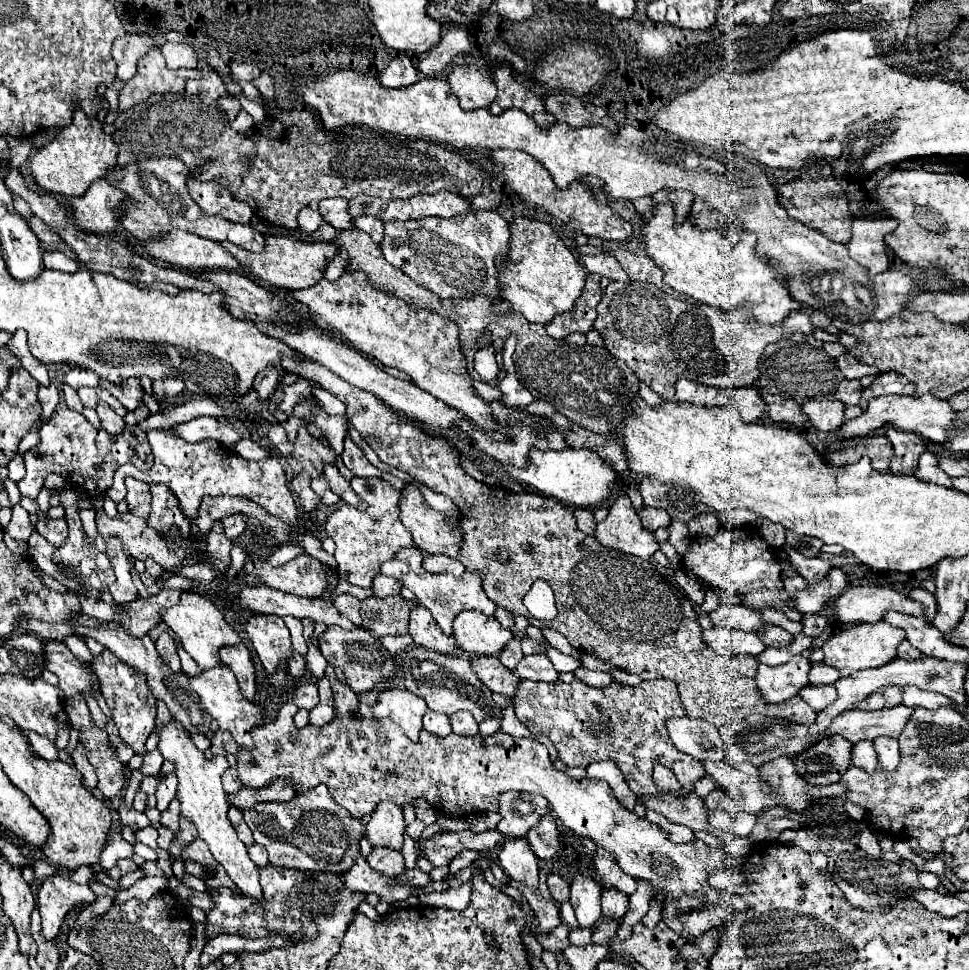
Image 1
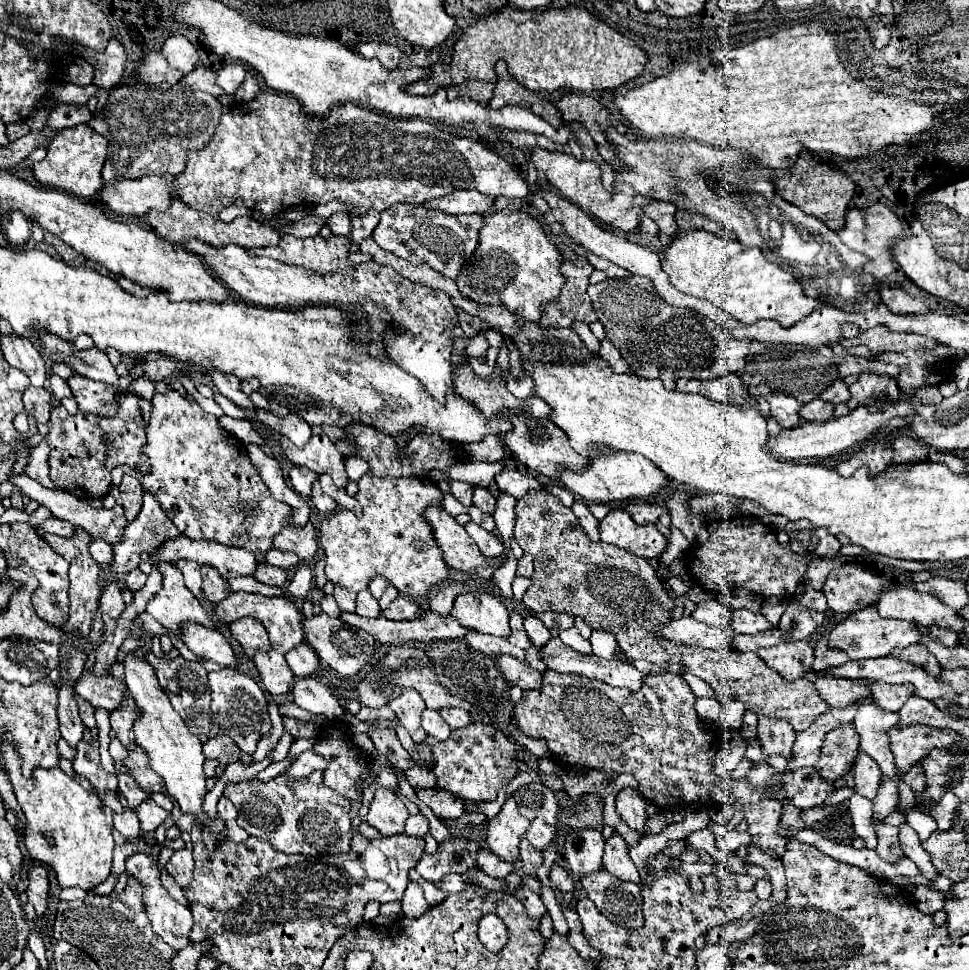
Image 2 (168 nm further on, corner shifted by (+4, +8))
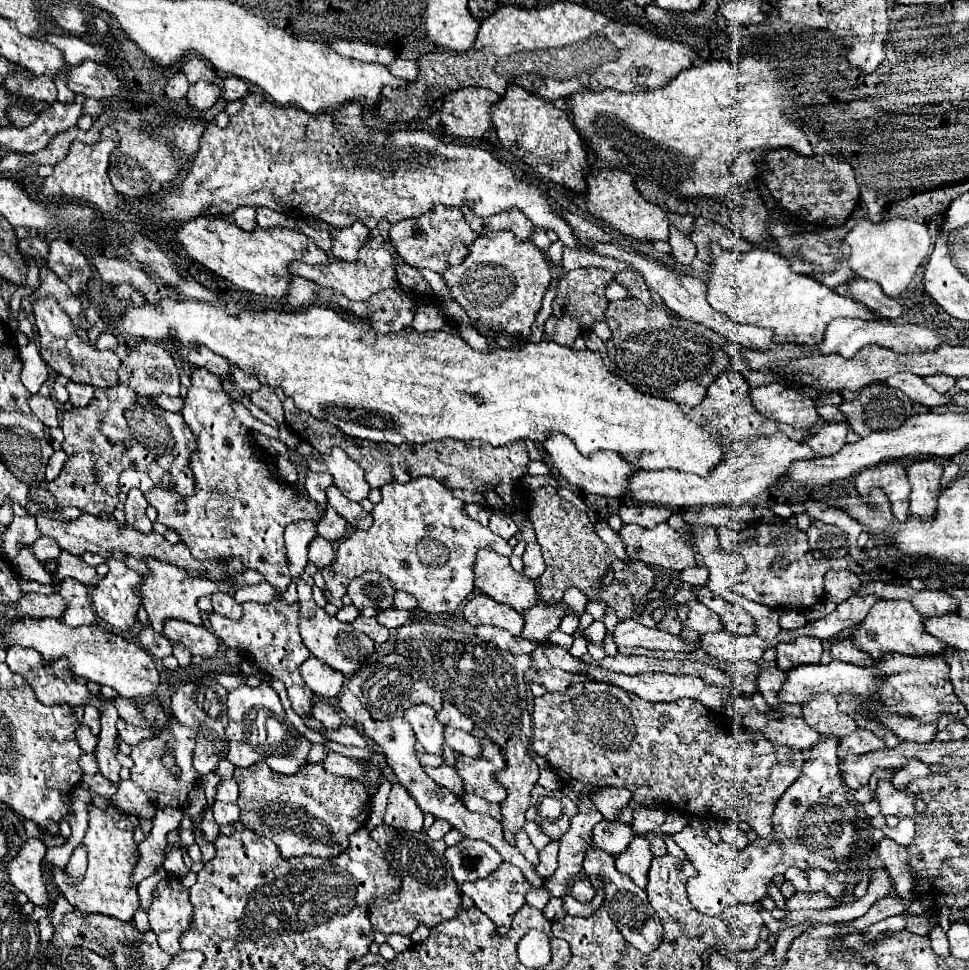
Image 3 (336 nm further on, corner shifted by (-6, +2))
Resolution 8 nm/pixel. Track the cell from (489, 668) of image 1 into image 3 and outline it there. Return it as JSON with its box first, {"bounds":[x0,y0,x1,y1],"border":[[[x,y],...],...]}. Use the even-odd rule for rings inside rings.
{"bounds":[529,668,591,692],"border":[[[553,668],[547,672],[535,672],[535,670],[529,670],[529,672],[531,672],[531,680],[543,684],[547,692],[561,692],[561,690],[567,690],[571,684],[591,682],[589,674],[575,674],[575,672],[565,672],[559,668]]]}

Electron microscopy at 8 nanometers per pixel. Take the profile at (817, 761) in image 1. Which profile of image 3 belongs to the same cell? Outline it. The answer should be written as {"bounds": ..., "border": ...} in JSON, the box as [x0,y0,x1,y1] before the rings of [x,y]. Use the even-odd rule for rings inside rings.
{"bounds":[839,728,887,754],"border":[[[857,728],[855,734],[849,734],[847,738],[839,740],[841,752],[853,750],[855,754],[865,754],[865,752],[871,752],[871,750],[885,750],[885,748],[887,748],[885,742],[865,728]]]}

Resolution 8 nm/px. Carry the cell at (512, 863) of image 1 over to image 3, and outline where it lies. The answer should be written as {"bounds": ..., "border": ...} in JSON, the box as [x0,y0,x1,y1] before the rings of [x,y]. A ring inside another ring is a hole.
{"bounds":[395,610,539,844],"border":[[[413,610],[413,620],[395,630],[395,652],[409,658],[409,662],[421,670],[421,676],[443,694],[445,702],[451,702],[463,714],[471,716],[485,736],[503,750],[507,766],[495,772],[497,782],[507,790],[507,798],[501,802],[501,826],[505,840],[515,844],[515,834],[525,822],[531,788],[539,778],[539,768],[527,752],[531,738],[531,696],[527,686],[527,670],[531,668],[529,656],[515,656],[491,646],[491,642],[483,642],[459,612],[431,614],[425,610]]]}

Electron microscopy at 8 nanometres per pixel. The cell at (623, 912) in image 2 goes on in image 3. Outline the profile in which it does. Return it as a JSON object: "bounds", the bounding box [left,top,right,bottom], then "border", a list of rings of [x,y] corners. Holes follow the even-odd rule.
{"bounds":[583,846,661,952],"border":[[[589,846],[585,852],[585,862],[583,862],[583,870],[585,874],[595,874],[605,882],[605,900],[603,906],[609,910],[611,920],[615,922],[615,926],[619,928],[619,932],[623,934],[623,938],[633,944],[635,948],[639,948],[641,952],[649,952],[655,950],[661,942],[661,920],[655,914],[655,910],[651,908],[645,890],[641,890],[639,886],[635,886],[623,872],[619,872],[615,868],[615,856],[597,850],[597,846]]]}

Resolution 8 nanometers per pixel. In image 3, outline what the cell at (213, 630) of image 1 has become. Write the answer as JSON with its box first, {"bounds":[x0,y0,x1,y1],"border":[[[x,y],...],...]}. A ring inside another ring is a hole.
{"bounds":[139,558,231,632],"border":[[[145,558],[145,564],[149,568],[149,574],[143,574],[143,582],[139,586],[139,598],[141,606],[145,608],[151,628],[155,632],[161,632],[163,622],[167,618],[177,618],[177,620],[187,620],[195,626],[201,624],[201,612],[197,608],[197,598],[203,594],[219,592],[219,588],[231,588],[225,582],[213,582],[207,578],[191,578],[183,568],[167,564],[167,562],[155,562],[151,558]]]}

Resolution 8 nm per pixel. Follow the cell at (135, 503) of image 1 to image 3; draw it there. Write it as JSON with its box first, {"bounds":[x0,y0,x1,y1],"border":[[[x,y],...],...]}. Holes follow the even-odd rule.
{"bounds":[123,488,151,534],"border":[[[133,488],[125,500],[125,510],[123,510],[125,522],[127,522],[127,526],[131,526],[143,534],[151,532],[151,522],[145,516],[145,508],[147,508],[147,500],[145,500],[143,492],[139,488]]]}

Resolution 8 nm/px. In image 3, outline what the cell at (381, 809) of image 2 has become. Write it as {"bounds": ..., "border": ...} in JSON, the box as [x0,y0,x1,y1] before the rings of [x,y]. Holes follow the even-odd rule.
{"bounds":[385,784,423,832],"border":[[[401,784],[391,786],[385,824],[409,832],[421,832],[423,828],[423,812]]]}

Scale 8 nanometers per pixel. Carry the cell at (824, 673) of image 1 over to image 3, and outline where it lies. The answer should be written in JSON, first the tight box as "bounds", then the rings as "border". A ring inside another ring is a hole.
{"bounds":[831,638,875,666],"border":[[[851,638],[835,642],[831,648],[831,658],[841,662],[851,662],[855,666],[871,666],[875,662],[871,654],[863,654],[863,650],[855,650],[855,644]]]}

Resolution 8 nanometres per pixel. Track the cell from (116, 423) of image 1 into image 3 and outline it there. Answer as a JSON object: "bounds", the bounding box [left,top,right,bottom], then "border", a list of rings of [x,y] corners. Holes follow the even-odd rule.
{"bounds":[67,382,95,406],"border":[[[69,382],[67,384],[67,392],[69,392],[69,402],[73,406],[87,406],[95,388],[93,386],[87,386],[87,384],[73,384]]]}

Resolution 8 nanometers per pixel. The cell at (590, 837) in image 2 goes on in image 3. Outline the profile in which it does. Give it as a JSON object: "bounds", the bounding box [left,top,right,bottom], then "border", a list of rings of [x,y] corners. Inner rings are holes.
{"bounds":[591,822,633,854],"border":[[[599,822],[593,828],[591,842],[609,854],[621,854],[633,840],[633,830],[629,824],[619,822]]]}

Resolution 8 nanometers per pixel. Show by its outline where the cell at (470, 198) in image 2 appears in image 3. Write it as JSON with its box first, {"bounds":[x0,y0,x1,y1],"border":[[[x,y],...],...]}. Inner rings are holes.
{"bounds":[461,208,537,242],"border":[[[461,208],[467,224],[477,232],[477,234],[489,234],[489,232],[499,232],[499,230],[511,230],[515,234],[517,242],[531,240],[531,234],[537,230],[533,222],[521,212],[521,210],[507,210],[489,218],[481,218],[473,214],[469,208]]]}

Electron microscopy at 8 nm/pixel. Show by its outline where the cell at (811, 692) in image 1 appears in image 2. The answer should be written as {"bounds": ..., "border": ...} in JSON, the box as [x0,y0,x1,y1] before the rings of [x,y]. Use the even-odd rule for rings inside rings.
{"bounds":[813,676,871,708],"border":[[[817,676],[813,680],[815,688],[821,692],[823,700],[833,708],[843,708],[851,702],[871,702],[871,690],[859,686],[853,680],[841,680],[835,676]]]}

